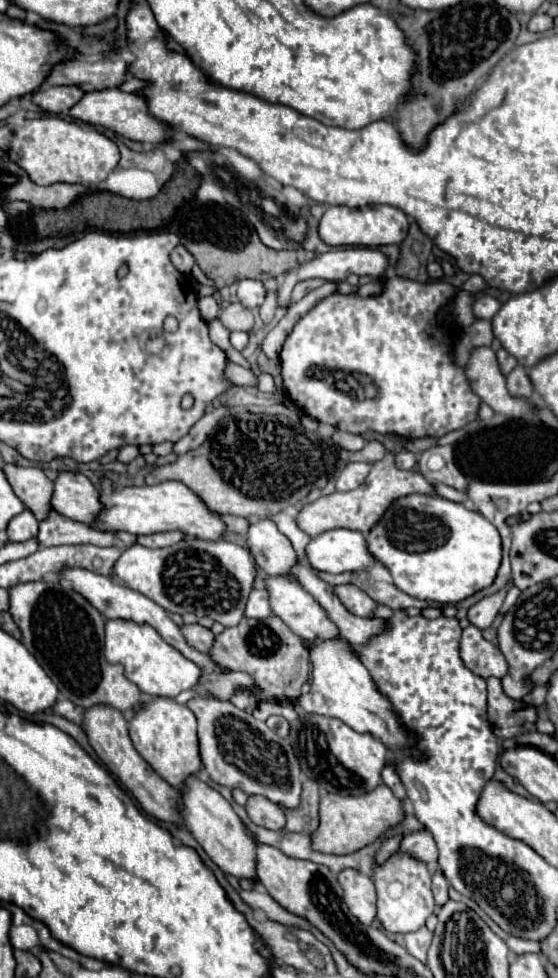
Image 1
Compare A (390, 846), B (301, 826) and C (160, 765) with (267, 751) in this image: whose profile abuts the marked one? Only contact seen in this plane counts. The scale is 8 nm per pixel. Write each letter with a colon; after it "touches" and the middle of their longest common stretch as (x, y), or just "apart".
A: apart
B: touches (300, 797)
C: touches (199, 749)

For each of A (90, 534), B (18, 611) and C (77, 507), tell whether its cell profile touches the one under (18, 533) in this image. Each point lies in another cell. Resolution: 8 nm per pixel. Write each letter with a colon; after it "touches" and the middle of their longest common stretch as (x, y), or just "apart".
A: touches (38, 529)
B: apart
C: apart

